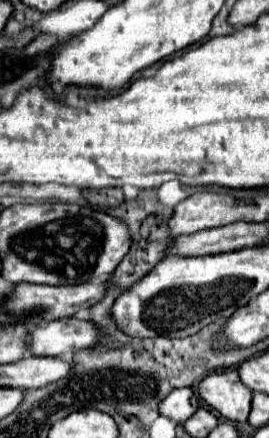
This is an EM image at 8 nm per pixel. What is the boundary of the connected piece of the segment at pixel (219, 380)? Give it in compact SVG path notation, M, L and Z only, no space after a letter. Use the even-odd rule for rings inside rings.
M223 370L209 374L199 384L199 396L221 416L237 422L245 422L251 412L253 392L241 384L237 370Z

